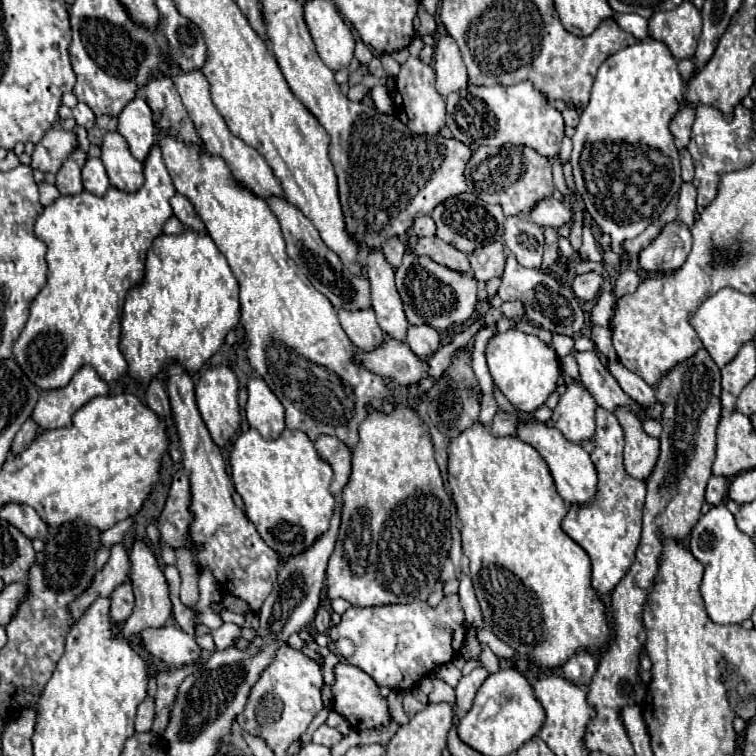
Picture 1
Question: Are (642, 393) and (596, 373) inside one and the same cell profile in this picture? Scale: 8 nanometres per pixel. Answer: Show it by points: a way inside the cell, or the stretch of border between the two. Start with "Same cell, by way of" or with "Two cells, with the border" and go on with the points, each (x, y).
Two cells, with the border (605, 361), (605, 365), (608, 367), (611, 375), (617, 380), (621, 389), (627, 395), (630, 395), (631, 399), (634, 399), (640, 408), (646, 410)

